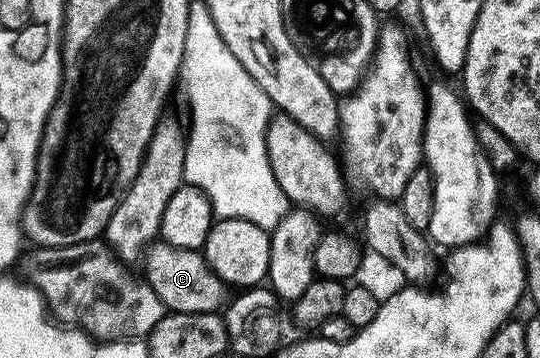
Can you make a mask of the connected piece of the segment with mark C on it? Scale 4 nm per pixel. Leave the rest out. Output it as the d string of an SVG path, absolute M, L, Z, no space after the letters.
M155 243L147 251L146 263L145 269L149 275L147 282L166 310L174 313L216 313L226 304L225 283L212 273L198 250L179 249L164 243Z

